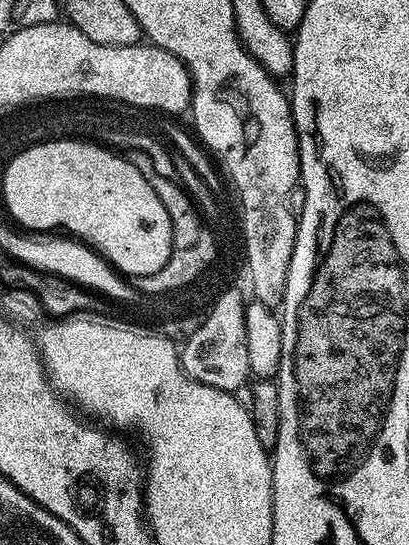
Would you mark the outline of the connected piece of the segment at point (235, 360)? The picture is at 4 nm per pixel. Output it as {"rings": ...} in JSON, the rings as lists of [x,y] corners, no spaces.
{"rings":[[[231,292],[231,295],[224,296],[219,302],[207,326],[187,344],[184,364],[191,375],[206,380],[217,390],[235,394],[248,383],[251,376],[249,346],[245,346],[245,310],[240,309],[240,295]]]}

